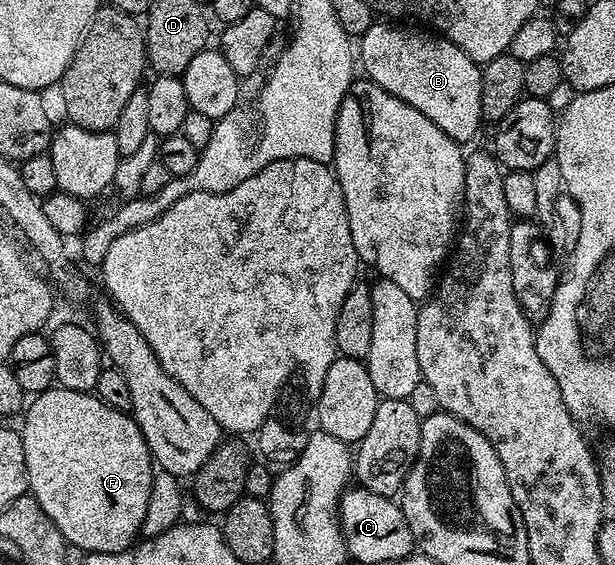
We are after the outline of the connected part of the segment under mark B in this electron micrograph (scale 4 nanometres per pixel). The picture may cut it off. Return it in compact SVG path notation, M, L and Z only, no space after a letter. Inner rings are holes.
M373 22L370 30L358 40L358 64L364 67L363 75L382 86L394 98L402 98L414 110L426 114L434 126L438 126L451 140L457 144L467 145L467 140L472 140L484 120L482 114L482 68L470 59L462 49L454 46L447 38L433 34L428 30L415 32L415 27L395 28L392 22Z

